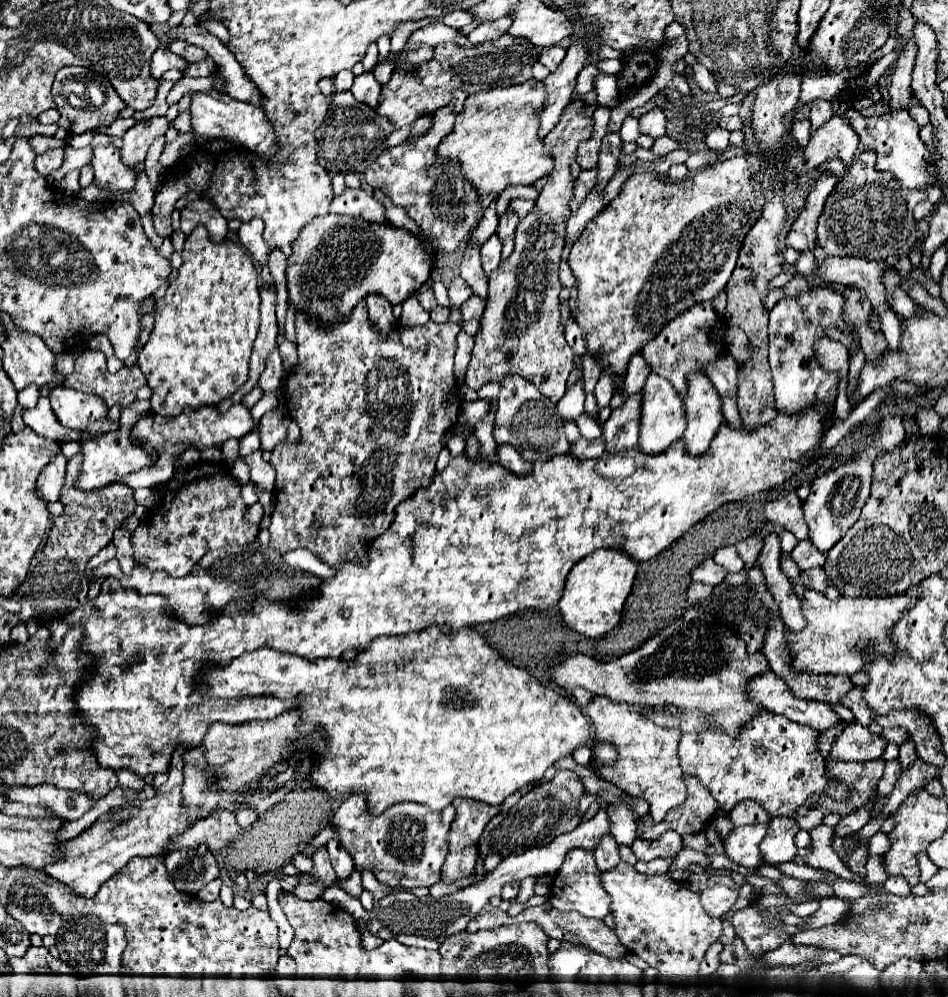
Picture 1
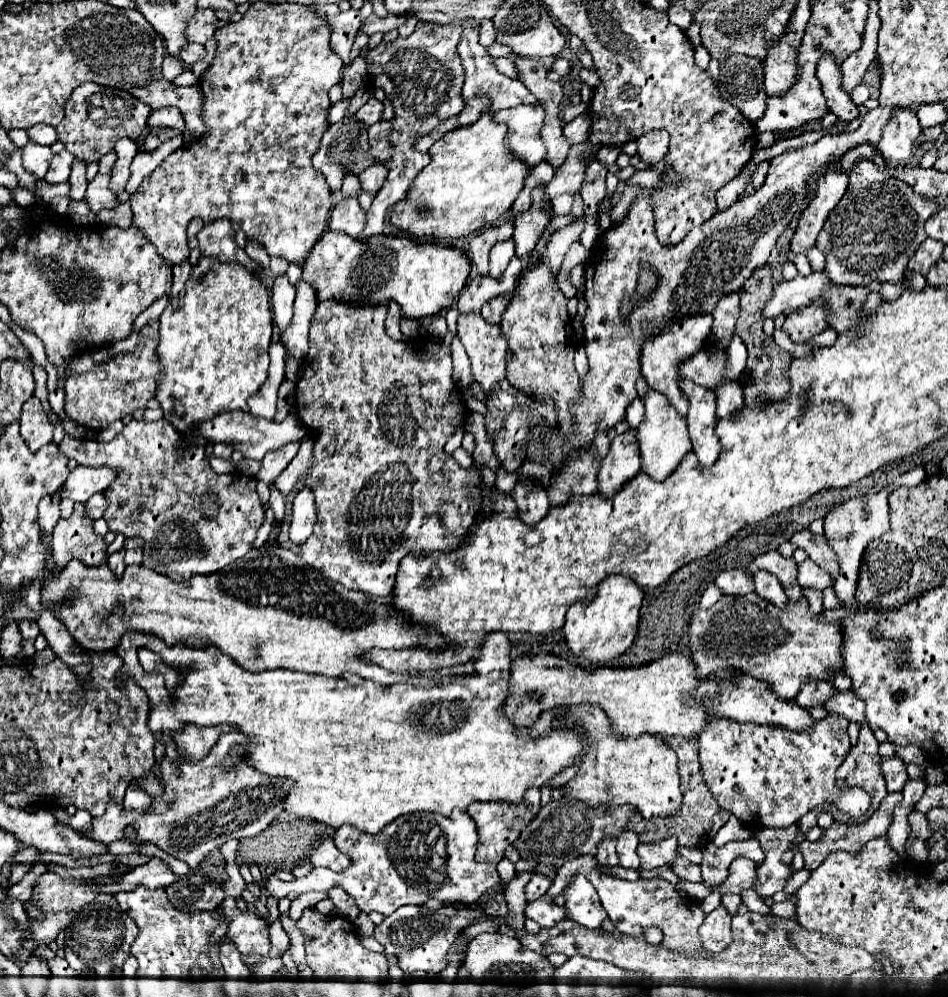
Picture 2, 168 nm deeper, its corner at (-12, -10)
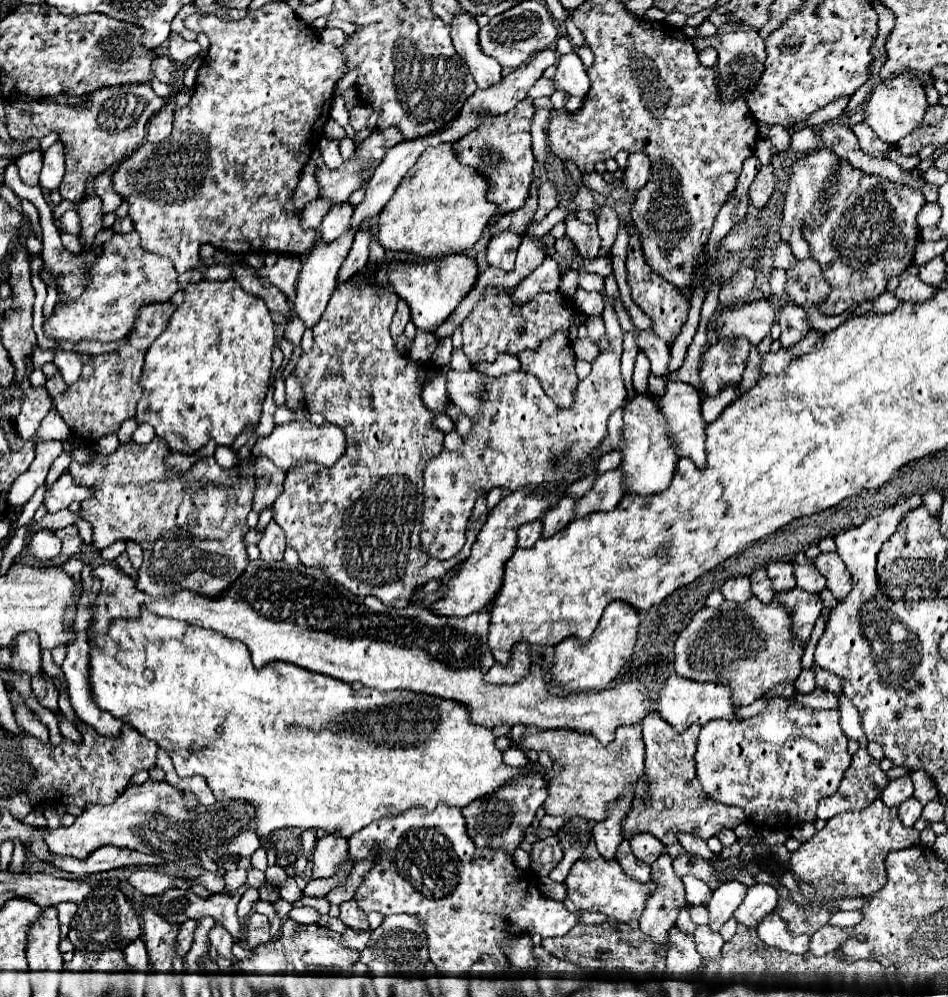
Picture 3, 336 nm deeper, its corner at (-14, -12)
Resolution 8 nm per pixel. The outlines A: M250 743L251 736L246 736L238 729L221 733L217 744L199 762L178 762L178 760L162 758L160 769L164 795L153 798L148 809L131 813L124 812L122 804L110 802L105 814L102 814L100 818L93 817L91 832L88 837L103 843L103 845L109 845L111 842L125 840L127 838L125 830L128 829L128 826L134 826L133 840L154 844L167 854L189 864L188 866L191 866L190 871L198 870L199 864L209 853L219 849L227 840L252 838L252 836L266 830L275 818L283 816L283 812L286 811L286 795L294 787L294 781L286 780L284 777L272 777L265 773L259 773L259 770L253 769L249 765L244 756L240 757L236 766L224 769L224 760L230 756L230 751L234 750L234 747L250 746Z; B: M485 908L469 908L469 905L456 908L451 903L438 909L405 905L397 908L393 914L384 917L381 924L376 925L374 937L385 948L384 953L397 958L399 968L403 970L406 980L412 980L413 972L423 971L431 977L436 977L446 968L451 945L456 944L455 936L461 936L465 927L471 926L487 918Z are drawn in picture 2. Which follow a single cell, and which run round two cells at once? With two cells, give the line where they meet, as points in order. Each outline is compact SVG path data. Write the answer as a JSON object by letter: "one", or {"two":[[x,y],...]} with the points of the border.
{"A":"one","B":"one"}

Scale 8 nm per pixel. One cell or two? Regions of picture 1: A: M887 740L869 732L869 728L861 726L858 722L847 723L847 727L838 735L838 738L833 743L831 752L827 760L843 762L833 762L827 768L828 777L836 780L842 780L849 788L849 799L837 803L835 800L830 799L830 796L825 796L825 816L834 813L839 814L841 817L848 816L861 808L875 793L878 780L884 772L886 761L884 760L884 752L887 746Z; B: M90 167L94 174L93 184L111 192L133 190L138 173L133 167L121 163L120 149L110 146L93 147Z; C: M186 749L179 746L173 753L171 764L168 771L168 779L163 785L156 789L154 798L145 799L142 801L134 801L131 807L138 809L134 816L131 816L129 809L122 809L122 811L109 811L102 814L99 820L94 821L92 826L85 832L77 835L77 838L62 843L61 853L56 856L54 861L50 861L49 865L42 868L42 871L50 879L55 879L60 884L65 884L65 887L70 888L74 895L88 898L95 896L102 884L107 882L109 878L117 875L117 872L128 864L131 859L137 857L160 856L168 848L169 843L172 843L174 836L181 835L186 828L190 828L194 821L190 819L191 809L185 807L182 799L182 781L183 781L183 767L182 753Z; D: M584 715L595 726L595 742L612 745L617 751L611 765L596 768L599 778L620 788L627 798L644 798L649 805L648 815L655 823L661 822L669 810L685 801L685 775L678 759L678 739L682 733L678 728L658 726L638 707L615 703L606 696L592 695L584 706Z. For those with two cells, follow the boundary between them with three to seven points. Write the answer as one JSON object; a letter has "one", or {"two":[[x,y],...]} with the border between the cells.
{"A":{"two":[[883,759],[861,762],[843,761]]},"B":"one","C":"one","D":"one"}

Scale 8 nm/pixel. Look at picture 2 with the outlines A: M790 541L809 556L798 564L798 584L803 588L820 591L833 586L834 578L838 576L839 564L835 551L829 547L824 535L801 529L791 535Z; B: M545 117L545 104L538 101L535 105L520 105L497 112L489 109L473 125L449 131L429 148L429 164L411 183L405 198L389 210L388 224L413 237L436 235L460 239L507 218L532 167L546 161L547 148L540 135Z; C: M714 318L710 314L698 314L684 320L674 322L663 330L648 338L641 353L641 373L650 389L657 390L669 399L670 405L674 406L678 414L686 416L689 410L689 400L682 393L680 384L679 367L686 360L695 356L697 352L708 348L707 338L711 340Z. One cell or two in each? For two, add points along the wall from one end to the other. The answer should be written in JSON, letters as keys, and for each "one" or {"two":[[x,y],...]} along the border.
{"A":{"two":[[808,558],[812,559],[833,578]]},"B":{"two":[[494,112],[493,118],[505,125],[505,145],[531,167]]},"C":"one"}

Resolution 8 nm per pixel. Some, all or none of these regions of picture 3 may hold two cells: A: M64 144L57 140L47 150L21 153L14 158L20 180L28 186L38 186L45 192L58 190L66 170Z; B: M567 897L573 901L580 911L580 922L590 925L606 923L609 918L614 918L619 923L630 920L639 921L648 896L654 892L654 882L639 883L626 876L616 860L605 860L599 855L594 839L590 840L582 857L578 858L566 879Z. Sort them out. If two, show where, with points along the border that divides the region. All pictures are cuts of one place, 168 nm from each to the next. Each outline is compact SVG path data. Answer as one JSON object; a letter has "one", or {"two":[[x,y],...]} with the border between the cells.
{"A":{"two":[[42,152],[41,168],[39,184]]},"B":{"two":[[580,911],[602,912],[607,917]]}}

